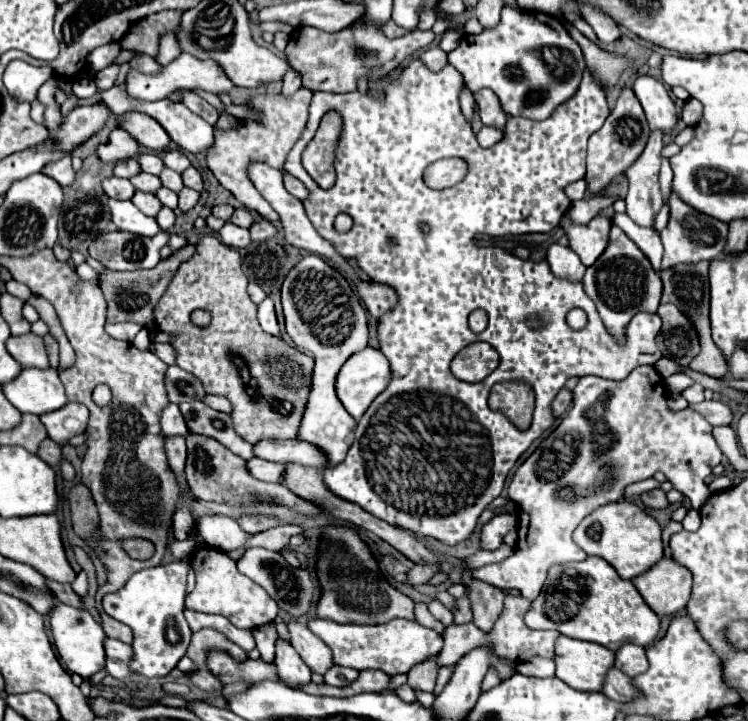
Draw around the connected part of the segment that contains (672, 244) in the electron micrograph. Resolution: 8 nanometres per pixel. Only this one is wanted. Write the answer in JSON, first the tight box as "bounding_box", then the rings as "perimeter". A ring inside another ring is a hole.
{"bounding_box":[660,194,728,270],"perimeter":[[[670,194],[668,206],[670,206],[670,220],[668,220],[668,226],[660,232],[660,238],[664,244],[662,270],[676,266],[676,264],[694,264],[700,260],[712,260],[724,252],[726,236],[728,236],[726,222],[720,222],[708,214],[694,210],[678,194]]]}

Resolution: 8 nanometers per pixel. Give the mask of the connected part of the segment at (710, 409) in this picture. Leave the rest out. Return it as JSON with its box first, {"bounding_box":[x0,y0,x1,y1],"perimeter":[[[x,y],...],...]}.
{"bounding_box":[692,400,732,426],"perimeter":[[[704,400],[700,404],[692,404],[694,410],[698,410],[700,414],[704,414],[704,418],[712,424],[712,426],[728,426],[732,422],[732,410],[718,400]]]}

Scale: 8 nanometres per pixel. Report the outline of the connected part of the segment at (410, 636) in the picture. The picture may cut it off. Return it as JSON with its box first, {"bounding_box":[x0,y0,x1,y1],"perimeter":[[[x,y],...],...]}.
{"bounding_box":[308,620,442,678],"perimeter":[[[308,620],[308,628],[322,638],[334,652],[334,662],[338,666],[354,670],[382,670],[390,678],[396,674],[408,674],[412,666],[422,664],[424,660],[438,656],[442,650],[442,636],[430,628],[420,626],[418,622],[392,620],[380,626],[356,626],[356,624],[338,624],[334,620]]]}

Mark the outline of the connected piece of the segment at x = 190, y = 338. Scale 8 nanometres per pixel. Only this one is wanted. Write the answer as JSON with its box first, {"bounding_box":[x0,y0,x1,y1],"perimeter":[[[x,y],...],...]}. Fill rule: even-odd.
{"bounding_box":[154,234,314,444],"perimeter":[[[206,234],[198,240],[192,258],[180,264],[164,296],[156,304],[154,322],[160,332],[172,336],[170,344],[176,350],[176,366],[194,374],[202,382],[206,394],[220,394],[232,402],[232,424],[238,436],[242,436],[250,444],[262,438],[296,438],[298,420],[302,420],[306,394],[310,392],[314,358],[302,354],[298,348],[286,344],[282,338],[266,334],[258,326],[256,304],[250,300],[246,286],[248,278],[240,268],[240,254],[234,248],[222,244],[216,236]],[[196,308],[208,310],[212,314],[212,322],[208,328],[196,328],[190,322],[190,314]]]}

